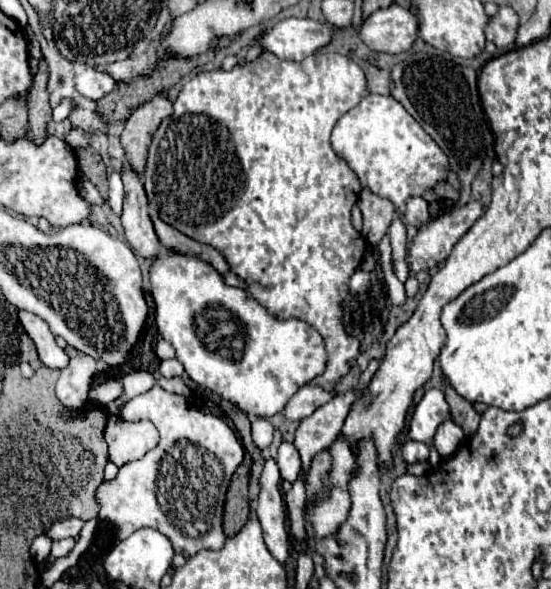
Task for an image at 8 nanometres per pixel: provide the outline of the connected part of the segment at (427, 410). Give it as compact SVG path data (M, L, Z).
M427 389L423 399L417 403L417 407L411 415L407 437L413 441L431 443L433 435L435 435L439 423L443 423L443 419L451 419L443 391Z

